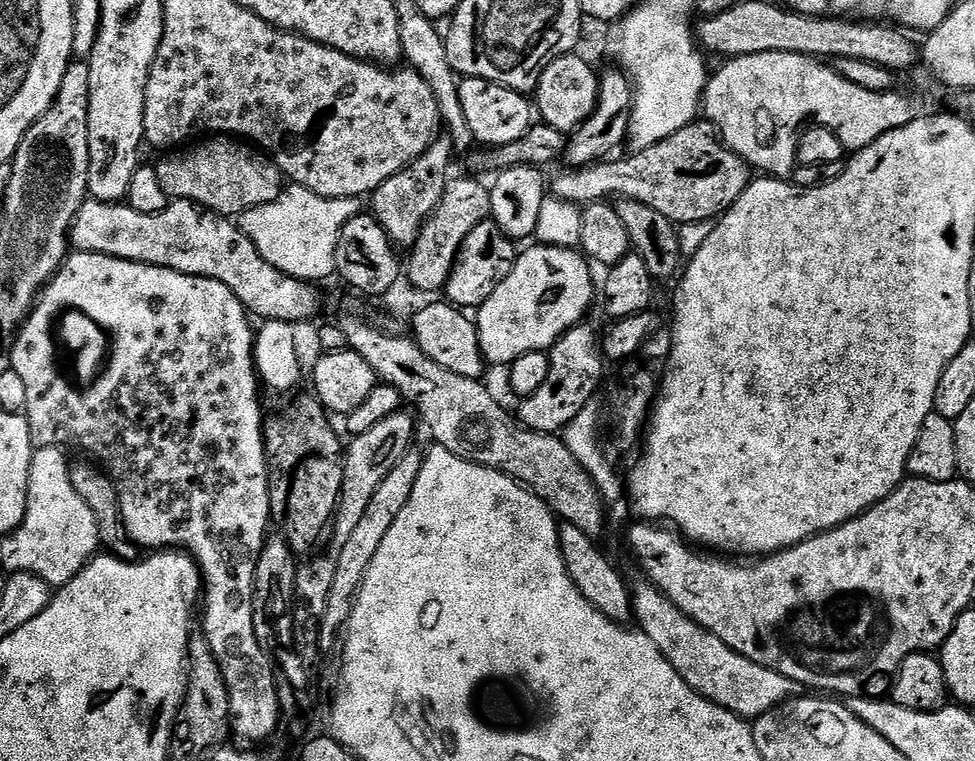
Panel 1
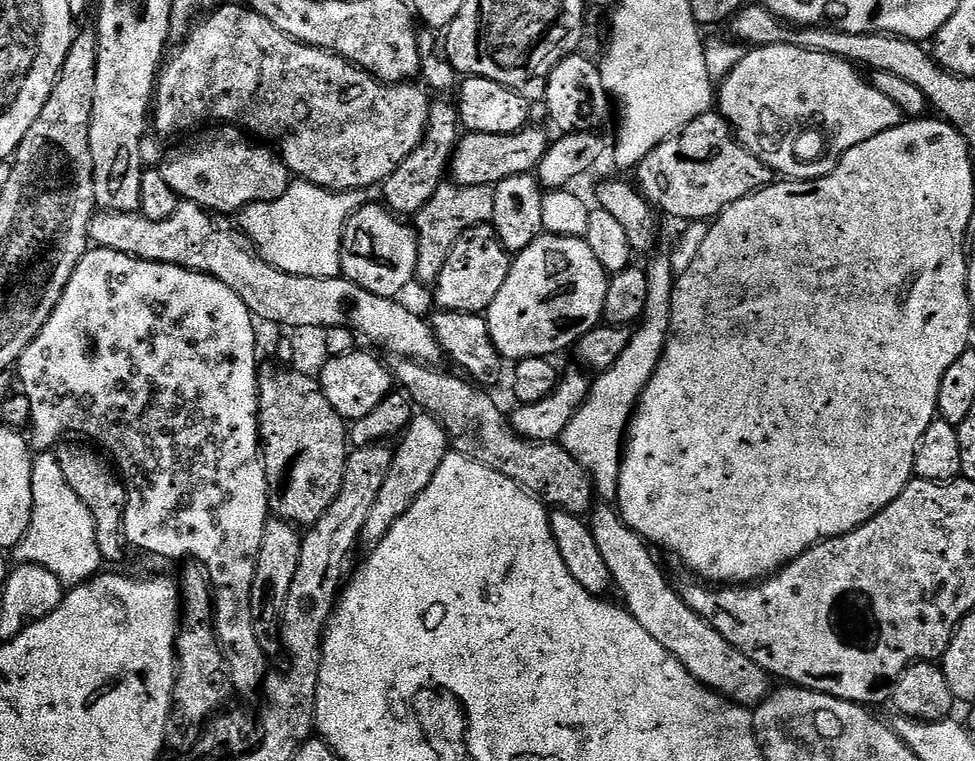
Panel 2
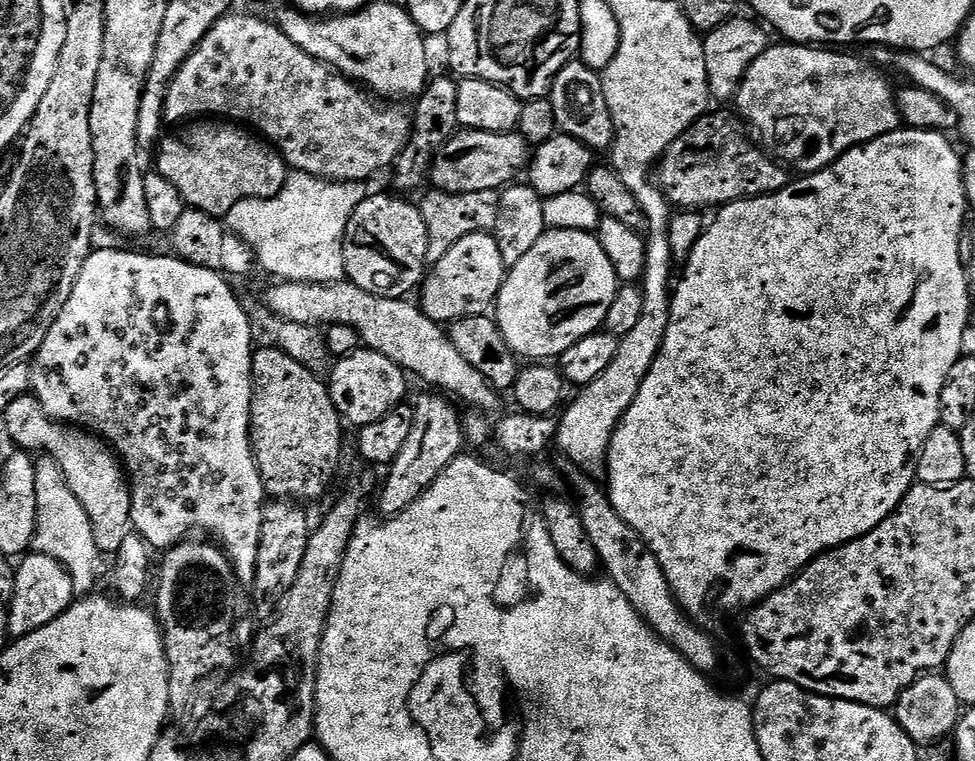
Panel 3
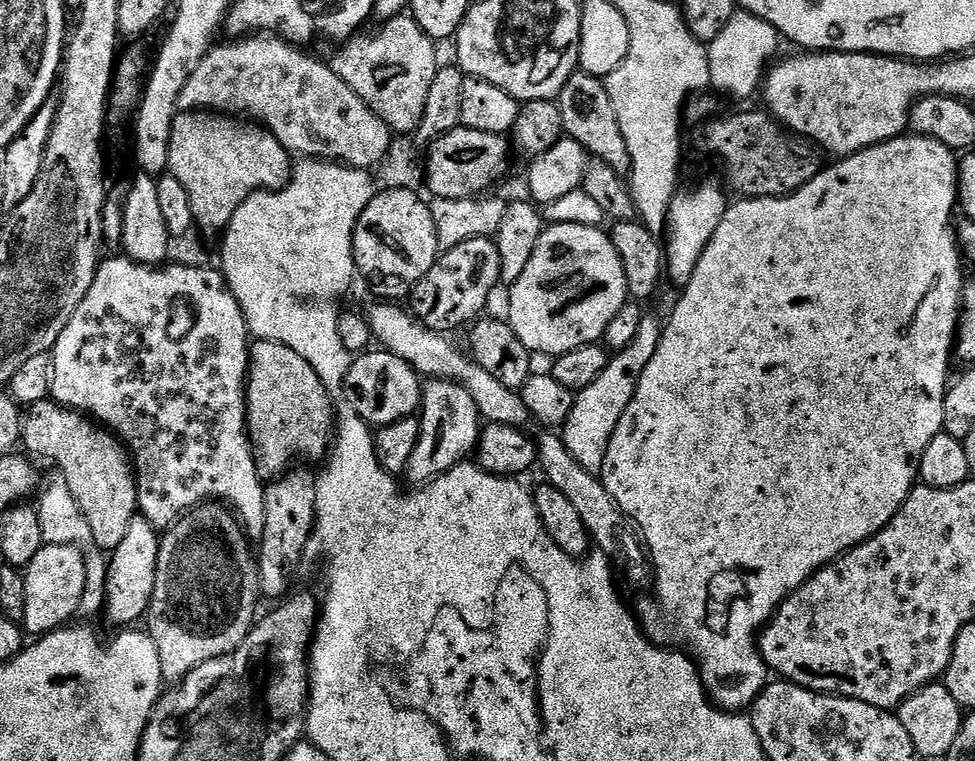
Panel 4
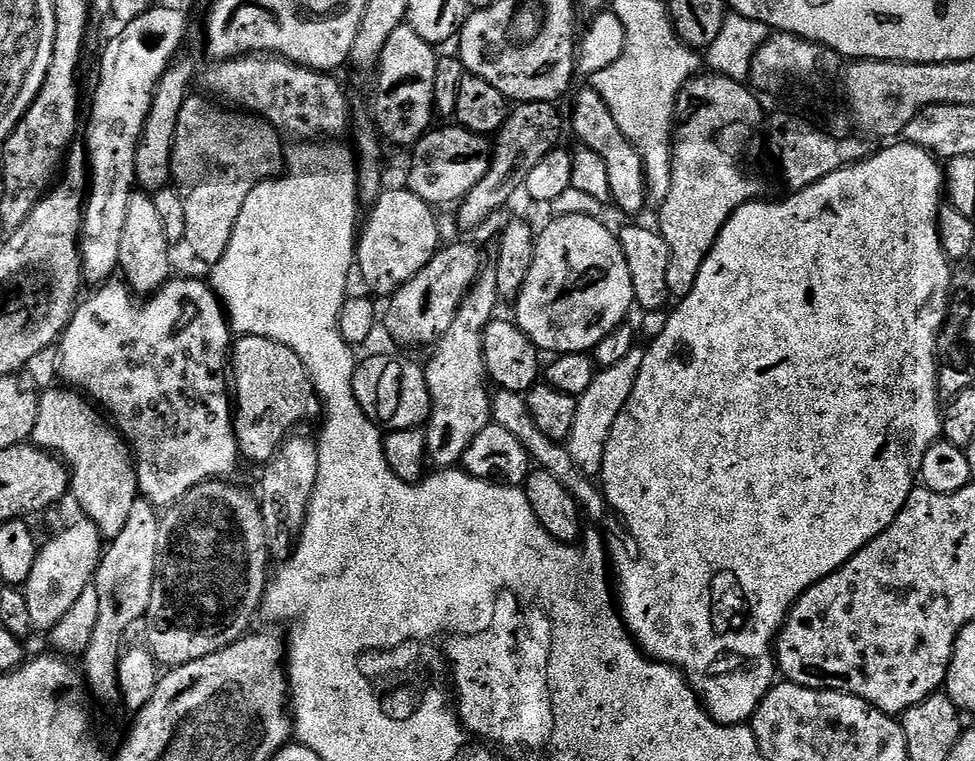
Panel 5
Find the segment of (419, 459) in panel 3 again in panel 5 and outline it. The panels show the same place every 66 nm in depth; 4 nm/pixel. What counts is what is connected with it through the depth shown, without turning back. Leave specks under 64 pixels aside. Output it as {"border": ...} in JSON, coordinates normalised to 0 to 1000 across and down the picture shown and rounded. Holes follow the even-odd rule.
{"border":[[[505,355],[493,356],[492,367],[476,389],[462,434],[448,445],[442,459],[443,469],[434,480],[437,507],[441,512],[443,541],[439,545],[436,586],[439,610],[454,618],[471,611],[478,597],[478,586],[494,570],[505,551],[505,522],[501,515],[503,501],[496,480],[496,430],[510,414],[509,399],[513,388],[509,380],[509,360]]]}

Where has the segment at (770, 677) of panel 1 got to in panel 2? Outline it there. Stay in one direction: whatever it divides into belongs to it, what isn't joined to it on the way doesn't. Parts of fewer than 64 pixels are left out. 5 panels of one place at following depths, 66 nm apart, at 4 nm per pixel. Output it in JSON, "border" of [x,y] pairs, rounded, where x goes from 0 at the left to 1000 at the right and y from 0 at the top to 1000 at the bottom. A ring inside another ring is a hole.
{"border":[[[612,661],[606,674],[605,687],[609,712],[613,717],[613,723],[617,723],[617,733],[622,733],[622,744],[626,748],[628,766],[634,778],[636,773],[637,781],[640,782],[639,798],[643,799],[644,806],[658,821],[658,828],[666,830],[675,842],[675,849],[683,849],[683,854],[687,854],[687,859],[691,859],[691,865],[695,865],[695,870],[699,870],[699,875],[704,875],[704,880],[708,880],[708,886],[712,886],[715,896],[723,899],[727,907],[735,909],[744,920],[760,928],[778,928],[788,919],[790,913],[788,884],[782,880],[782,875],[777,875],[769,865],[765,865],[765,859],[761,859],[753,849],[749,849],[749,844],[745,844],[745,838],[741,838],[741,833],[736,833],[736,828],[732,828],[726,816],[721,815],[703,791],[695,773],[693,778],[692,770],[685,763],[684,754],[677,748],[676,739],[669,732],[670,721],[666,719],[659,704],[654,703],[640,685],[635,671],[627,661]]]}

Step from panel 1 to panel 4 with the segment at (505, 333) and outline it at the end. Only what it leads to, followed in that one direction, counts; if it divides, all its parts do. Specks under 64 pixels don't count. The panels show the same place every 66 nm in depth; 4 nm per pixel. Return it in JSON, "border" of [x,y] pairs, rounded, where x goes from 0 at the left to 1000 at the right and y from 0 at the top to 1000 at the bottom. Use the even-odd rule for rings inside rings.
{"border":[[[610,293],[562,294],[552,323],[548,323],[548,334],[544,334],[544,344],[539,344],[539,355],[535,355],[535,365],[523,375],[522,384],[525,385],[521,389],[519,419],[527,439],[535,444],[535,455],[539,455],[543,464],[555,463],[561,470],[569,470],[585,460],[612,451],[618,443],[622,428],[626,428],[630,413],[645,398],[638,339],[634,339],[634,329],[630,329],[627,309],[611,298]]]}

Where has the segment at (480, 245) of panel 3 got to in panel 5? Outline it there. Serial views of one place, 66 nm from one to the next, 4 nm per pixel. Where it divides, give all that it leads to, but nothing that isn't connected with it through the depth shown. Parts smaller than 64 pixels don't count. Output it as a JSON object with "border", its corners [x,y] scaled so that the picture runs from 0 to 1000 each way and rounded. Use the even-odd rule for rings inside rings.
{"border":[[[456,319],[446,339],[397,396],[398,411],[393,411],[392,426],[408,451],[443,455],[462,434],[466,413],[470,413],[476,389],[488,375],[494,356],[491,329],[474,319]]]}

